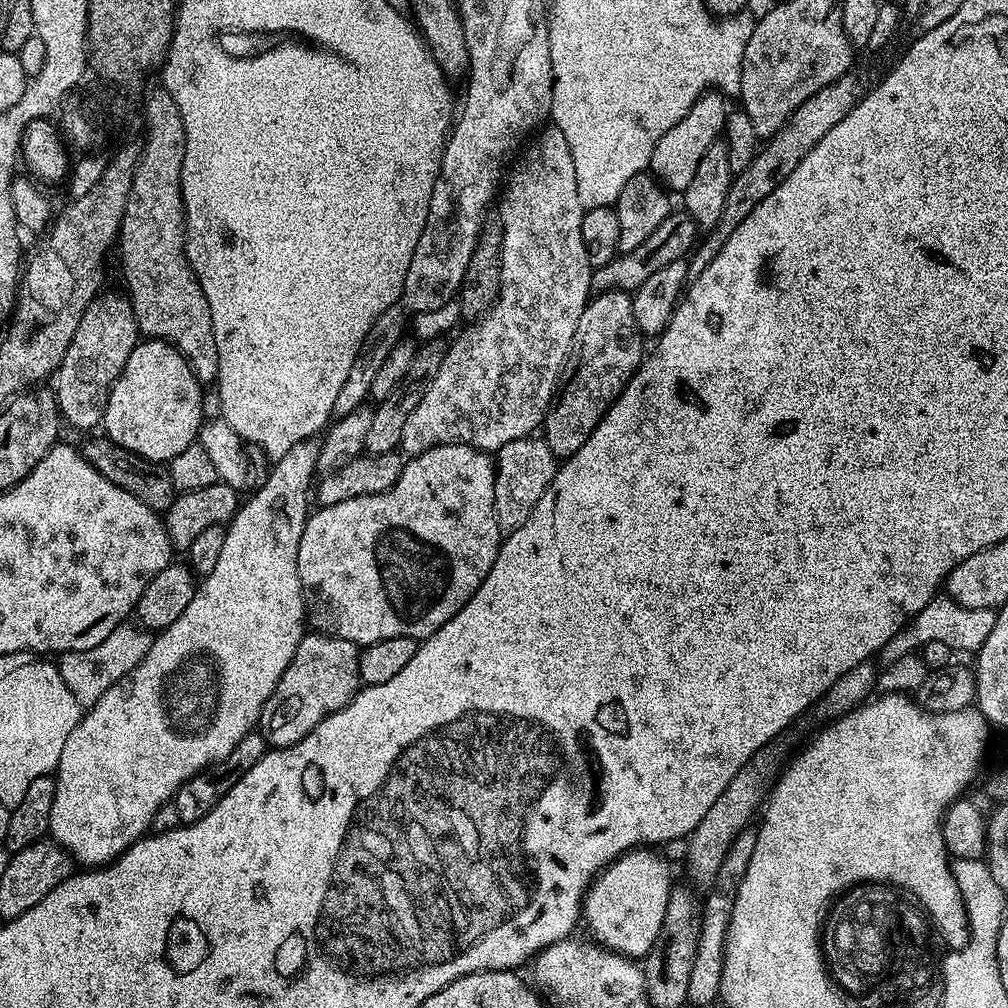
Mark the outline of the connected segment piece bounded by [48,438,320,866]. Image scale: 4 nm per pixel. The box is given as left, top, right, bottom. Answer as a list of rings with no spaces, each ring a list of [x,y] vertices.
[[[313,438],[298,442],[280,456],[272,468],[272,473],[264,480],[264,485],[253,494],[249,500],[245,499],[236,510],[224,533],[222,554],[214,565],[214,570],[199,581],[194,598],[186,610],[182,610],[182,618],[164,629],[153,639],[149,652],[138,662],[137,666],[123,680],[110,686],[97,704],[87,709],[81,715],[78,726],[70,730],[70,738],[66,738],[66,746],[62,750],[62,758],[55,770],[56,793],[54,794],[54,810],[50,810],[50,826],[48,831],[51,839],[62,845],[71,854],[73,861],[80,866],[103,866],[124,853],[131,844],[144,839],[151,829],[155,812],[169,803],[175,797],[176,791],[190,778],[199,772],[224,760],[246,734],[250,734],[259,725],[262,706],[266,706],[266,698],[274,694],[274,686],[286,674],[286,666],[290,666],[290,658],[294,658],[294,650],[298,650],[298,642],[306,634],[306,613],[304,610],[304,591],[300,589],[298,578],[298,542],[302,538],[304,523],[310,515],[310,491],[317,477],[318,454],[320,453],[320,440]]]

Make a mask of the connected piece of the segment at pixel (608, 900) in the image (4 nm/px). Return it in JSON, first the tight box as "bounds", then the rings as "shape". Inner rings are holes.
{"bounds":[582,846,674,958],"shape":[[[648,846],[634,848],[630,852],[619,856],[613,864],[609,864],[595,880],[588,891],[584,893],[582,920],[593,932],[595,943],[603,946],[620,956],[629,958],[643,958],[654,946],[658,934],[662,930],[662,918],[666,918],[666,902],[670,898],[674,887],[669,861],[659,851]]]}

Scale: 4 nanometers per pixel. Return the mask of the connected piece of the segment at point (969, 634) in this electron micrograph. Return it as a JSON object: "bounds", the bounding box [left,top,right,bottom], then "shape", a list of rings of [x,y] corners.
{"bounds":[882,598,996,664],"shape":[[[947,598],[934,599],[917,616],[912,617],[898,634],[894,634],[890,642],[886,642],[882,650],[883,663],[890,664],[905,653],[919,650],[926,642],[946,642],[946,646],[950,646],[957,653],[975,653],[986,642],[986,638],[990,638],[990,630],[994,630],[995,621],[996,612],[991,608],[963,608]]]}

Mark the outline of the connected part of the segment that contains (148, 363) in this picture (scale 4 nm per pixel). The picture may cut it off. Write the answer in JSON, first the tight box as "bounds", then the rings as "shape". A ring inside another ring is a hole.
{"bounds":[102,339,206,462],"shape":[[[141,339],[135,350],[126,358],[122,374],[114,381],[109,390],[102,423],[103,435],[118,446],[130,450],[147,460],[167,462],[173,460],[186,446],[197,443],[206,419],[204,413],[204,392],[202,382],[188,365],[188,359],[173,344],[165,340]]]}

